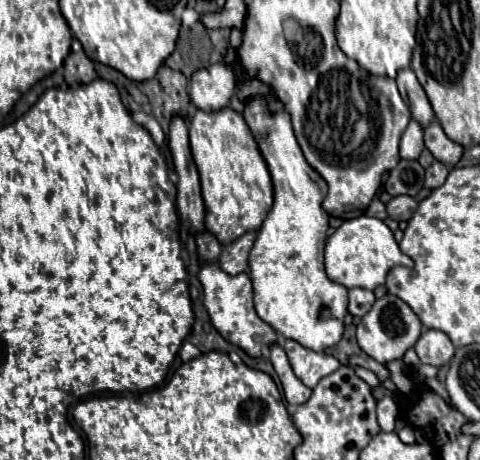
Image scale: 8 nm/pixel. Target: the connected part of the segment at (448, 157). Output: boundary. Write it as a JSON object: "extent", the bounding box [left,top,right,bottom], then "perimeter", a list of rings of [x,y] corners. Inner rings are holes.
{"extent":[425,120,463,166],"perimeter":[[[437,120],[425,128],[425,148],[435,156],[435,160],[447,166],[455,166],[463,154],[463,146],[449,140]]]}

